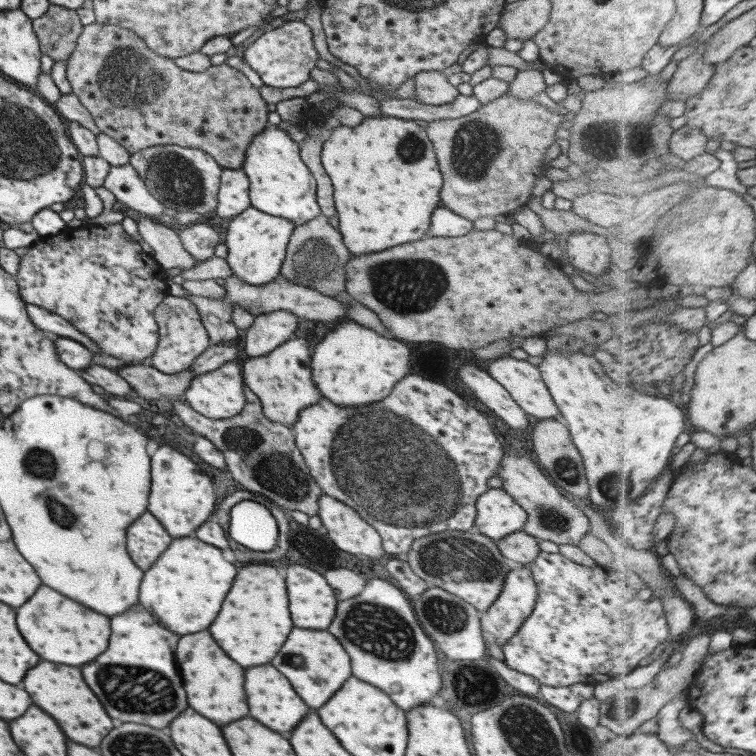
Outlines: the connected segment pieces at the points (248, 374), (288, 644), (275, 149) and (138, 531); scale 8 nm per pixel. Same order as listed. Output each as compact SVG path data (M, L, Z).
M292 337L263 356L247 357L241 362L243 385L260 400L263 414L276 423L290 426L298 412L320 399L320 392L313 384L309 344L307 339Z
M293 628L279 652L273 656L271 664L289 680L291 688L309 708L319 708L321 704L325 704L351 674L349 656L327 630Z
M267 126L258 132L247 145L240 168L248 178L248 199L253 208L290 220L295 227L320 213L315 179L300 159L298 144L283 129Z
M149 512L139 516L129 528L127 528L126 551L137 564L137 568L145 571L149 564L153 564L159 554L167 548L171 538L163 530L163 525Z

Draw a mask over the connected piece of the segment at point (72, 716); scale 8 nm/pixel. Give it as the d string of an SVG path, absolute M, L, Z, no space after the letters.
M39 662L23 676L23 690L31 696L33 704L45 710L49 716L53 716L59 722L63 734L77 744L93 748L113 728L111 718L105 714L103 706L97 702L93 692L81 680L79 668Z

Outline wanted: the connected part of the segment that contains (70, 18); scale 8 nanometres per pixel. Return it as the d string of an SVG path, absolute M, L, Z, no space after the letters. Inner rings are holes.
M50 4L39 18L32 19L32 29L39 40L40 52L53 61L65 62L75 48L76 38L81 32L82 25L74 10Z

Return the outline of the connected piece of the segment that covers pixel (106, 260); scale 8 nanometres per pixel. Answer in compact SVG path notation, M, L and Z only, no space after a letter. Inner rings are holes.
M87 222L78 229L65 226L58 233L39 238L31 244L20 260L15 280L24 303L65 318L79 333L97 344L101 354L133 364L153 354L158 341L154 308L168 294L167 277L152 255L143 252L139 241L128 239L121 223L92 225Z

